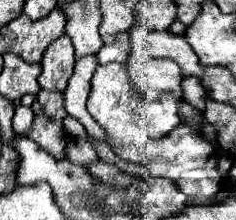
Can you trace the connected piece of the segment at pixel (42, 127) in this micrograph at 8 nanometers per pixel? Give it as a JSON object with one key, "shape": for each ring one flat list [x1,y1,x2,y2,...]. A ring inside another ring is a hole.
{"shape":[[41,90,41,112,35,114,31,130,25,134,39,146,43,146,49,154,55,158,67,158,67,138,63,120,67,116,67,110,63,110,63,98,59,98,59,92,47,92]]}

